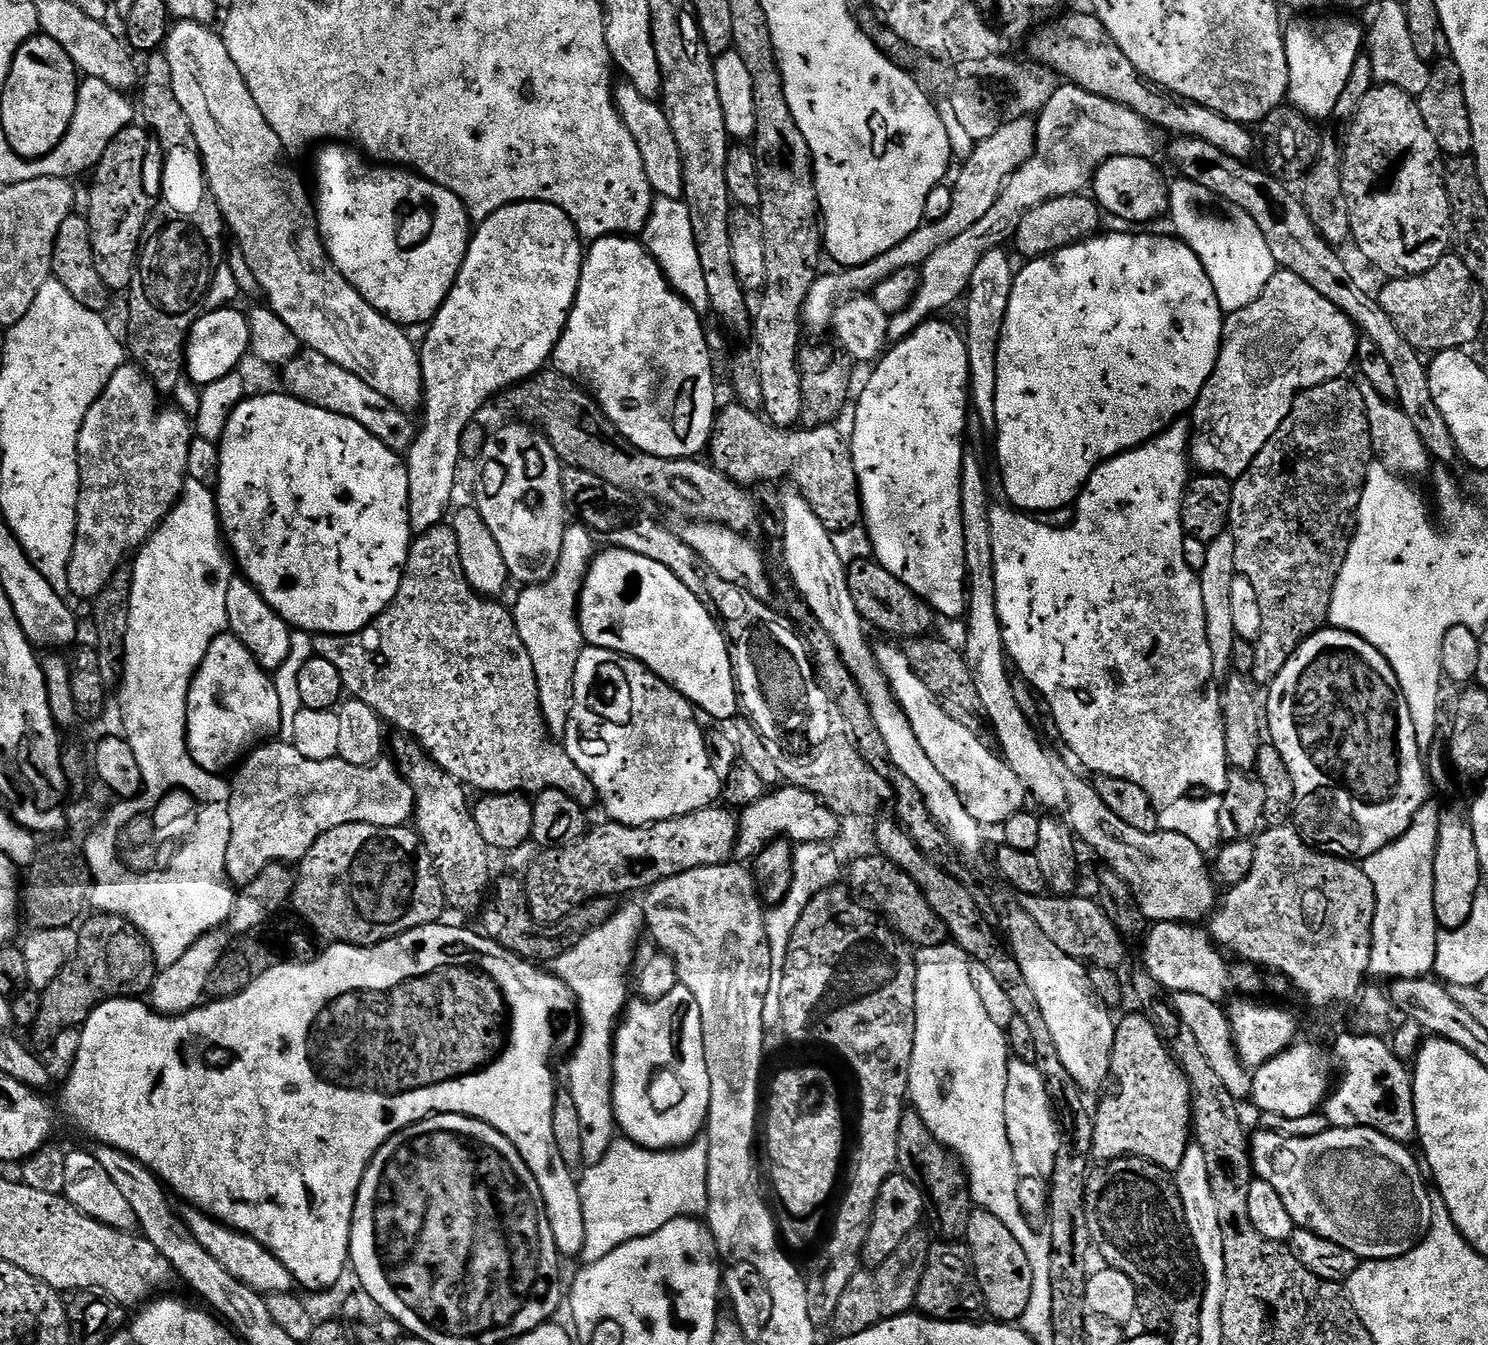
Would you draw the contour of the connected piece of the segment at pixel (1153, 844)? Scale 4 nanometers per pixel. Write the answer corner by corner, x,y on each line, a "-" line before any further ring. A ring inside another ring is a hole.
1080,776
1067,781
1066,794
1068,795
1066,818
1073,833
1078,837
1079,843
1089,844
1108,863
1107,867
1126,881
1136,896
1138,906
1145,918
1158,924
1175,924
1177,922
1200,922
1203,916
1204,919
1211,917
1218,904
1217,881
1210,871
1209,862
1207,864
1204,861
1207,860
1205,853
1201,852
1198,846
1194,846
1190,838
1182,838
1182,834
1173,832
1159,830
1143,832
1134,830
1134,826
1126,826
1126,822
1122,822
1122,818
1118,818
1109,806
1102,802
1102,798
1095,792
1093,785
1088,780
1084,781

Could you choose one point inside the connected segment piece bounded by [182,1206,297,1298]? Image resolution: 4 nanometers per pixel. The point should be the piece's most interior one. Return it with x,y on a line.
249,1261

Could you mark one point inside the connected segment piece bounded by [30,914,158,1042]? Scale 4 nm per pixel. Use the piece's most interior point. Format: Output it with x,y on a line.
114,960

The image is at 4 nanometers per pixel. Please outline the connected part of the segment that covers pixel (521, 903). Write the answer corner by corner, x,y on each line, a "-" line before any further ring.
504,876
500,881
498,880
491,885
490,895
482,908
482,913
484,912
482,932
489,940
501,944
508,952
513,952
515,956
520,956
523,960
550,962
558,958
567,948
576,945
590,929
597,928
602,922
606,922
614,911
611,899
589,900
575,912
559,920
557,924
540,924
528,909
527,892
518,890
518,880
517,884
512,876

